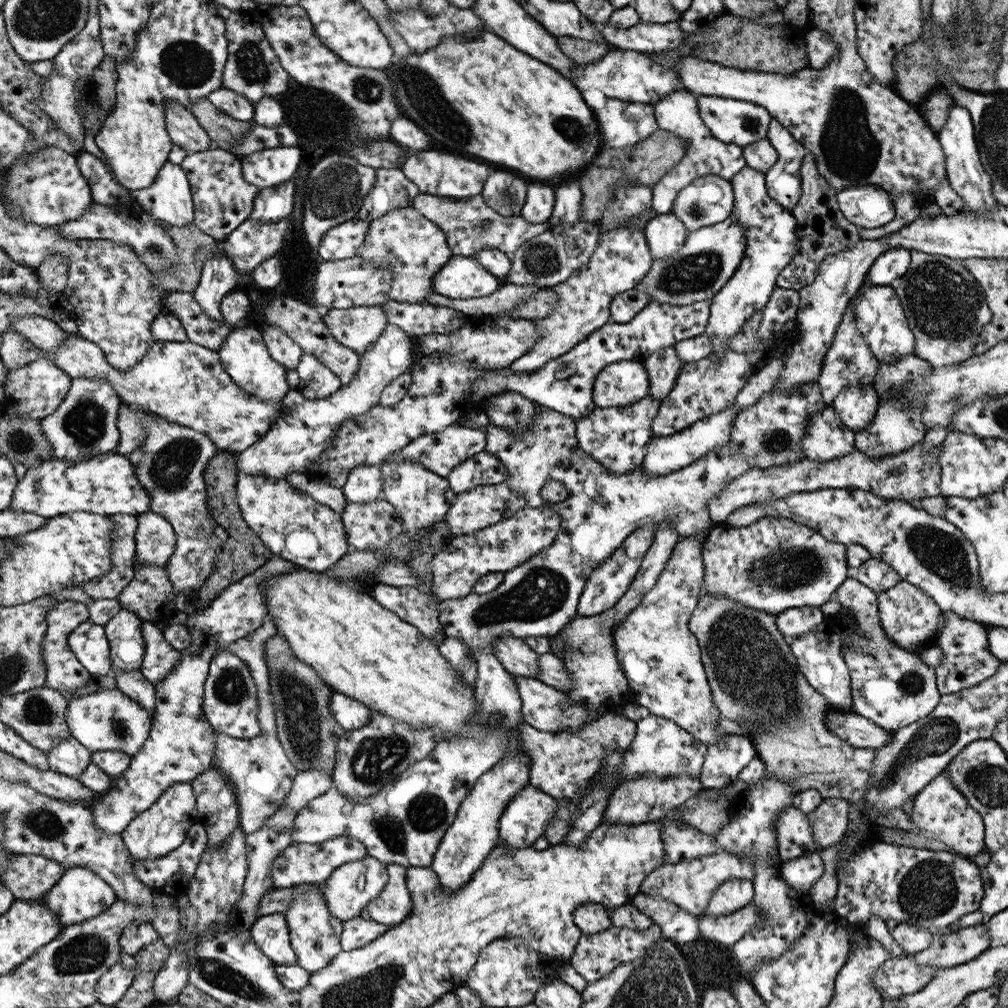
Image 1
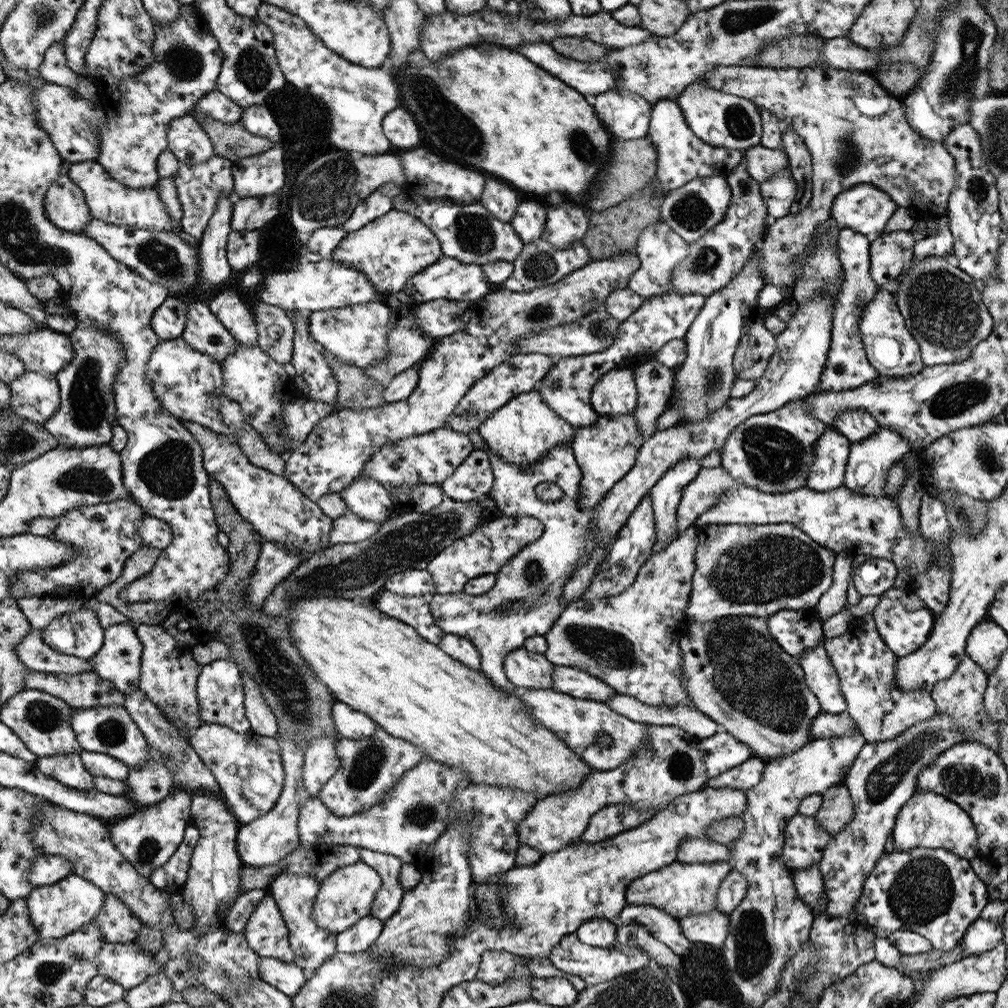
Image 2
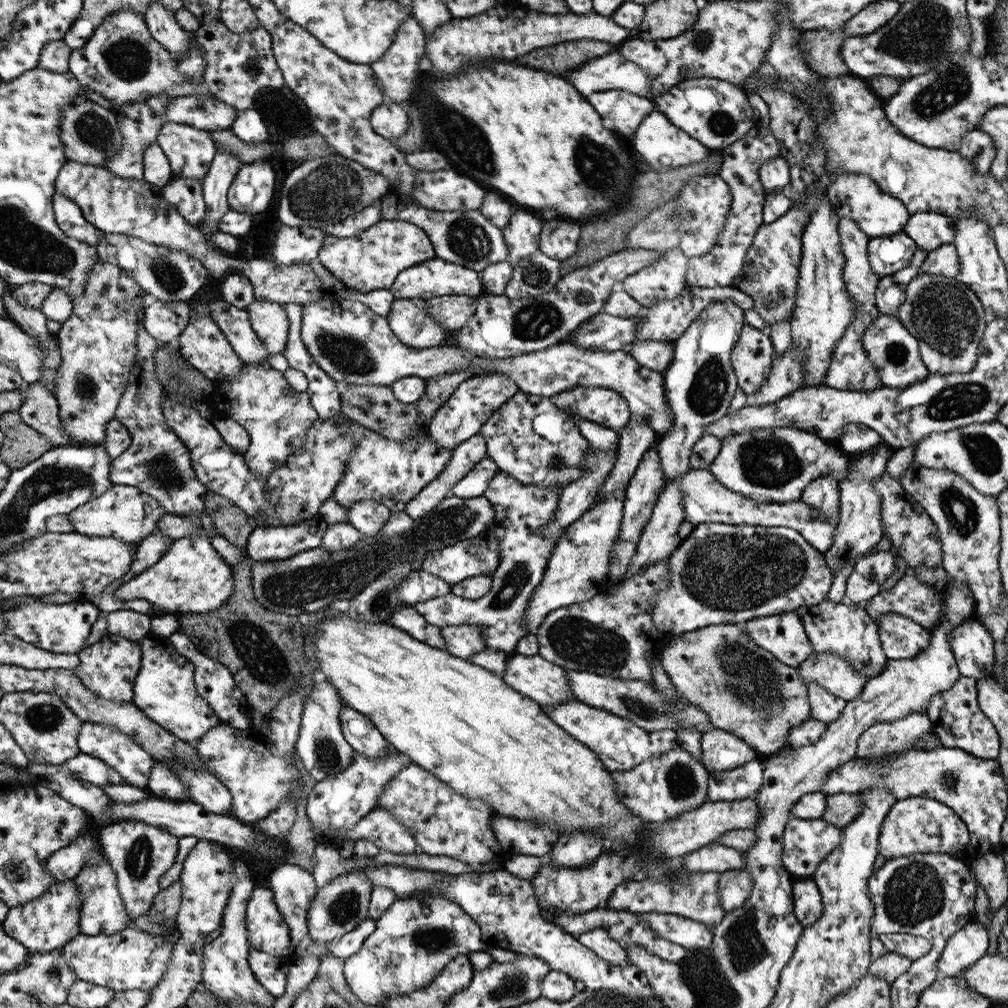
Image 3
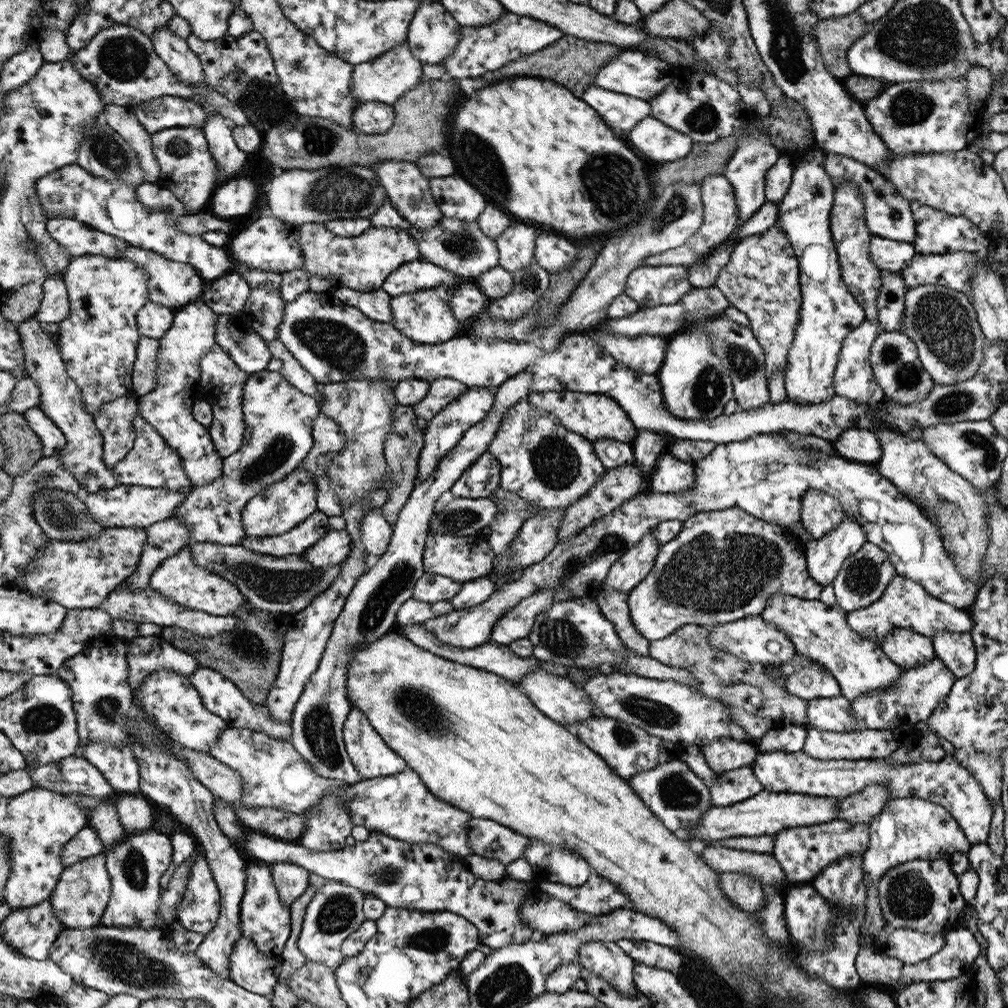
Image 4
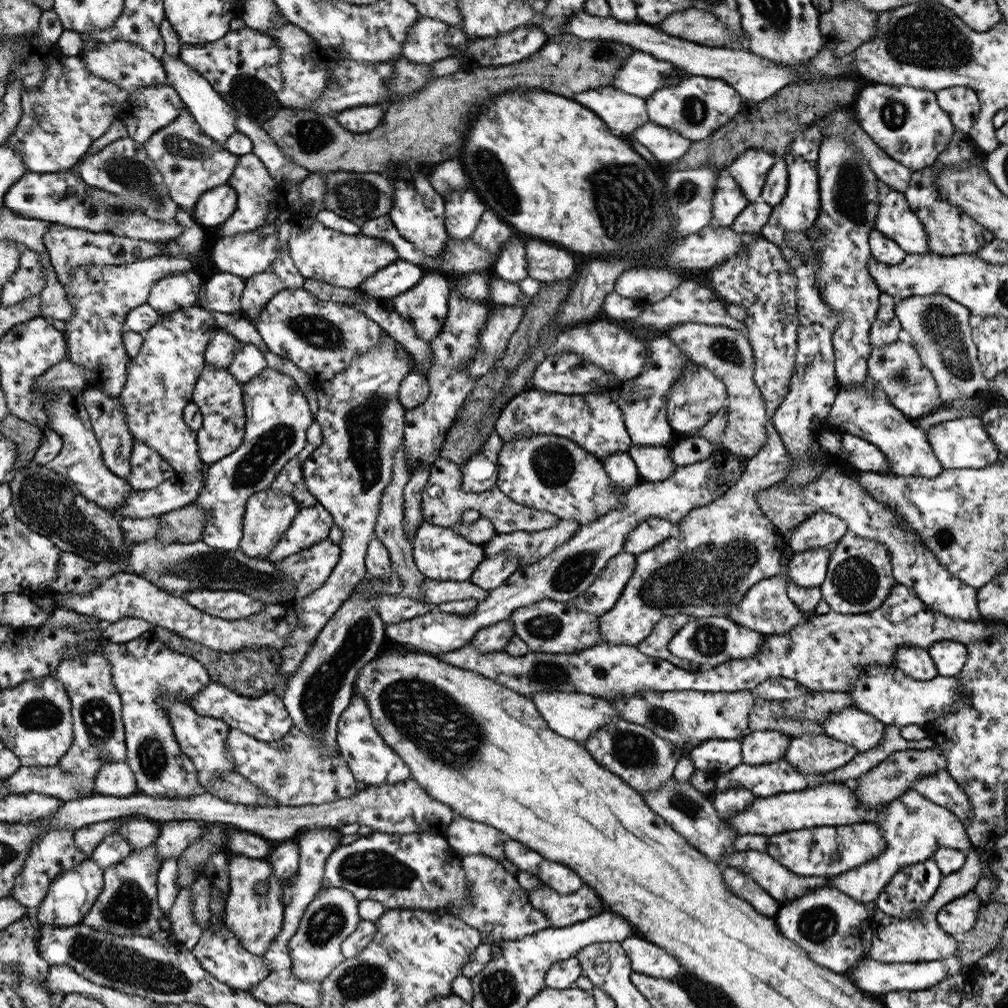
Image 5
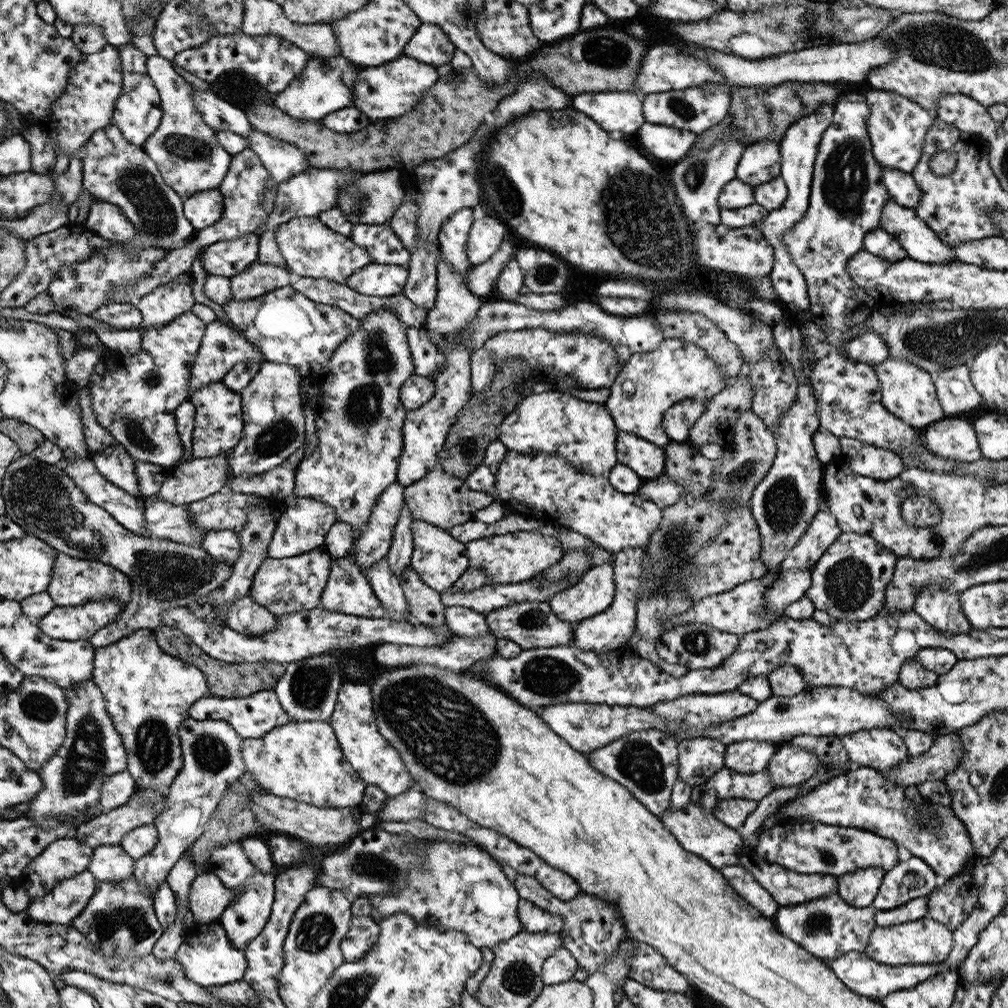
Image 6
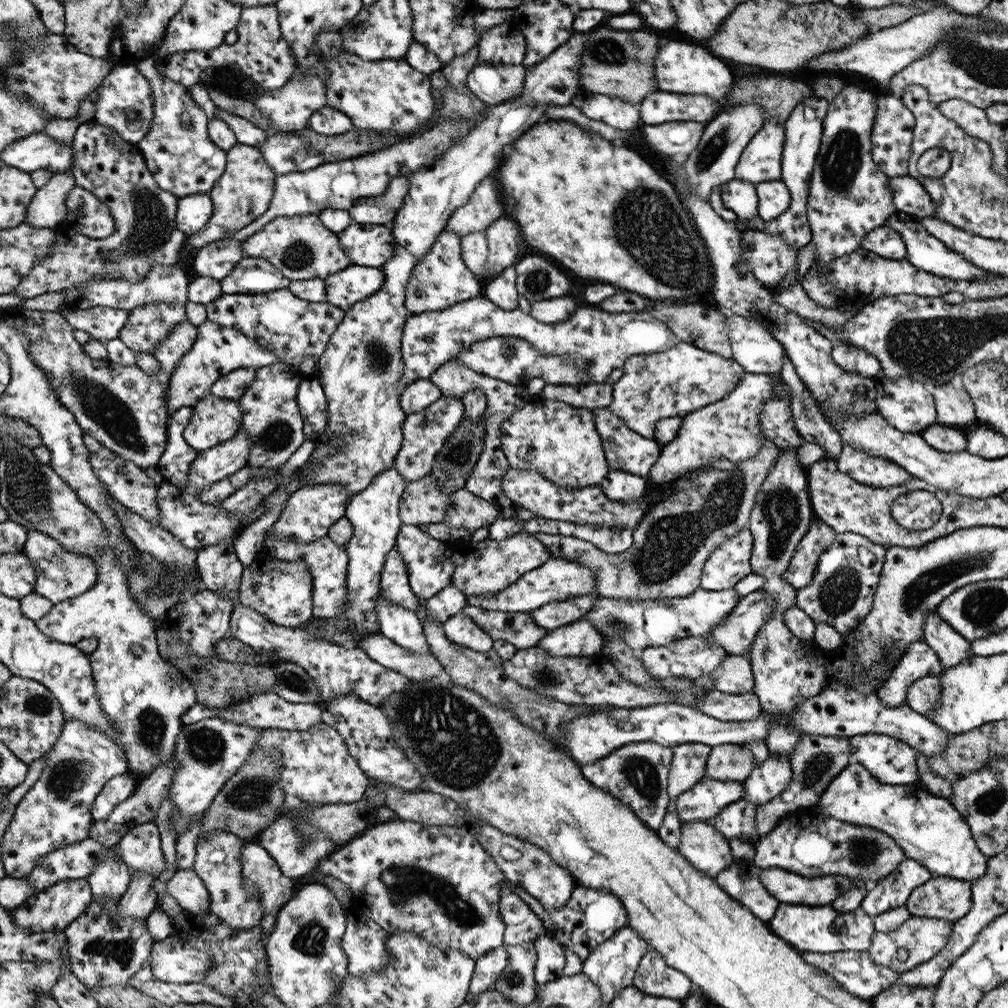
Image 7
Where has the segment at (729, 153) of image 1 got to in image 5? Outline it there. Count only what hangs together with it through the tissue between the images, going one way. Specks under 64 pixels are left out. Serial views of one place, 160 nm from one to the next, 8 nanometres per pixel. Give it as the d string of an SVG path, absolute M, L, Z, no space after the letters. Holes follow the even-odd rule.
M648 121L634 131L634 138L660 160L668 165L682 158L691 141L675 130Z

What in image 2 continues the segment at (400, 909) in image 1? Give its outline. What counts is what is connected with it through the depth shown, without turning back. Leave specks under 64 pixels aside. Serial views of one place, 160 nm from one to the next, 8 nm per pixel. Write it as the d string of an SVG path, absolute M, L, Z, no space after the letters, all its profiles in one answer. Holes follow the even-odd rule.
M361 848L359 852L360 861L368 863L381 876L380 892L377 893L376 900L373 902L371 915L384 922L400 909L401 902L404 900L406 890L400 882L401 867L404 864L390 854L380 854L367 848Z

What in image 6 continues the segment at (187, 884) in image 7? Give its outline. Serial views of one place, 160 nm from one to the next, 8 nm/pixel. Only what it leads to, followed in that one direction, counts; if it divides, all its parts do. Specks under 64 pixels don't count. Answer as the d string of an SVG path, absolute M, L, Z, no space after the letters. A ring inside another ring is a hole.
M211 871L198 872L189 890L189 910L196 924L218 922L233 896L242 890L228 890Z

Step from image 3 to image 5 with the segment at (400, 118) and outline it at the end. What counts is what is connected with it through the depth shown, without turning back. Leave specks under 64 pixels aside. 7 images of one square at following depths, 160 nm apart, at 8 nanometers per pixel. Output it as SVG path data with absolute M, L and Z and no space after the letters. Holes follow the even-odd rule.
M379 105L358 106L346 109L334 115L346 130L353 133L365 133L374 130L384 117L384 110Z

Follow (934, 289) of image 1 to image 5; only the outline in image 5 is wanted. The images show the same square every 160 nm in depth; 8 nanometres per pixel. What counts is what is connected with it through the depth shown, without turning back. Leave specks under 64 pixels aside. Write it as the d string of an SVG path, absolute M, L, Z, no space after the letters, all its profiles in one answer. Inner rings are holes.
M943 294L910 296L896 303L894 315L896 315L896 319L902 324L901 327L912 337L912 344L918 351L922 364L932 374L941 402L954 402L959 398L971 398L971 396L975 396L978 392L989 390L990 382L982 375L982 369L977 355L977 346L972 341L972 327L970 327L969 323L969 317L972 313L966 307Z

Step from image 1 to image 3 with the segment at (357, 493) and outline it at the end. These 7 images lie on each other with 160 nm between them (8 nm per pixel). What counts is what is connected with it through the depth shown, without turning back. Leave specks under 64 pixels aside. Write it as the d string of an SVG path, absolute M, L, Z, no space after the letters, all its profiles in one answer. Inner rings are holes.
M363 500L348 508L348 521L364 537L376 536L388 522L391 513L387 506L377 500Z

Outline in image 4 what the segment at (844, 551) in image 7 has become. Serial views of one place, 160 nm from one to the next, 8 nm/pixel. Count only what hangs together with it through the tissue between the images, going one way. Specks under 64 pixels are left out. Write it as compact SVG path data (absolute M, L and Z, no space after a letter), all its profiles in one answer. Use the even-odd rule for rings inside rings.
M866 541L860 550L857 550L854 554L851 554L844 562L842 562L839 568L836 578L831 585L834 589L836 602L842 610L850 612L870 606L873 602L876 602L886 590L888 583L897 575L895 566L889 561L889 556L879 546Z

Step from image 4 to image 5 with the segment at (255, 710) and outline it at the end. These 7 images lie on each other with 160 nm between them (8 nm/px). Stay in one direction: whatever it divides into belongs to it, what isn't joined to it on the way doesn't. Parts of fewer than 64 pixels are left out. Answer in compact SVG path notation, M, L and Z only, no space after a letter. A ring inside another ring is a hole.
M211 680L204 690L200 690L198 694L192 696L190 706L198 715L218 718L218 720L228 723L229 729L240 730L246 735L254 736L254 739L262 740L262 742L280 740L294 726L284 700L273 691L258 698L248 698L238 694L237 691L230 690L220 682Z

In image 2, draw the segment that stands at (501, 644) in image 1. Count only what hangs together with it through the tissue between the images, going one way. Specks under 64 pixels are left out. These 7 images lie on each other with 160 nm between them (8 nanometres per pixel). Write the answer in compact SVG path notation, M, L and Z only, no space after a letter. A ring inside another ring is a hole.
M518 648L505 658L505 673L508 675L509 681L519 690L552 689L554 672L555 664L549 661L546 654Z

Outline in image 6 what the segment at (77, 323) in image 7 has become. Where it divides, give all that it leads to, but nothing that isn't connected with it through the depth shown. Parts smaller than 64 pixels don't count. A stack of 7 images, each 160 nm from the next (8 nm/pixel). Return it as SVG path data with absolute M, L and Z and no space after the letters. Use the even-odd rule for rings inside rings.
M128 303L103 305L90 316L116 330L140 329L142 324L137 306Z

